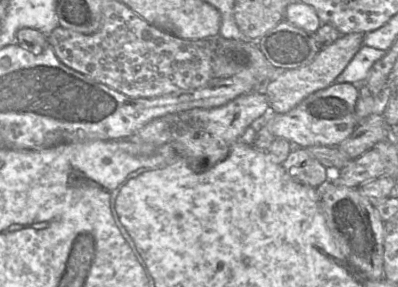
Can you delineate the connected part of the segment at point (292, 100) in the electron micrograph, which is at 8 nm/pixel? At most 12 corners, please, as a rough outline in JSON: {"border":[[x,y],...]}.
{"border":[[341,35],[308,65],[261,89],[270,112],[289,112],[334,83],[363,45]]}

